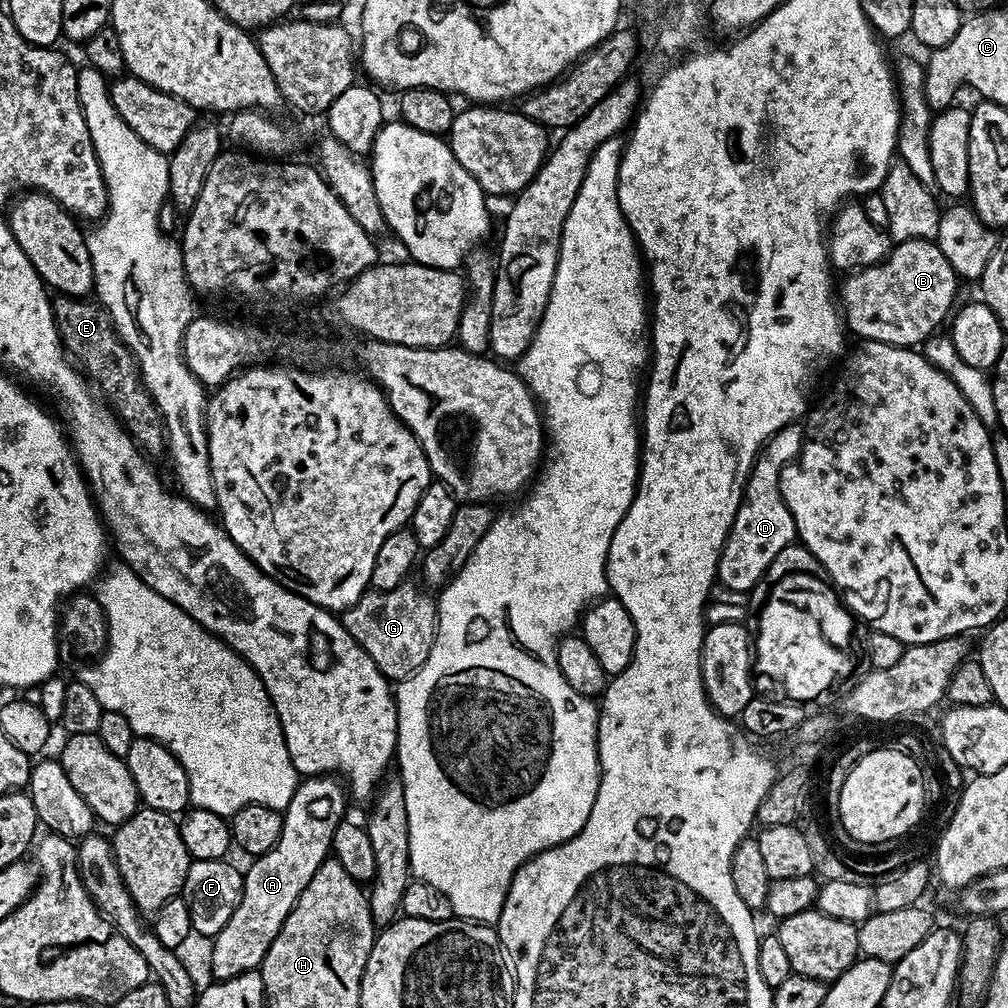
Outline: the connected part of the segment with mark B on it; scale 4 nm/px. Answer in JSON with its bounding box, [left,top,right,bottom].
[838,240,958,348]

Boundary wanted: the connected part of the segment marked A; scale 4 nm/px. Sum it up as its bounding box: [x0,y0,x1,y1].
[211,774,346,981]

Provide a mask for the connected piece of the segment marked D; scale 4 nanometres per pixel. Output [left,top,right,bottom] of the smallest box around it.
[716,423,804,593]

